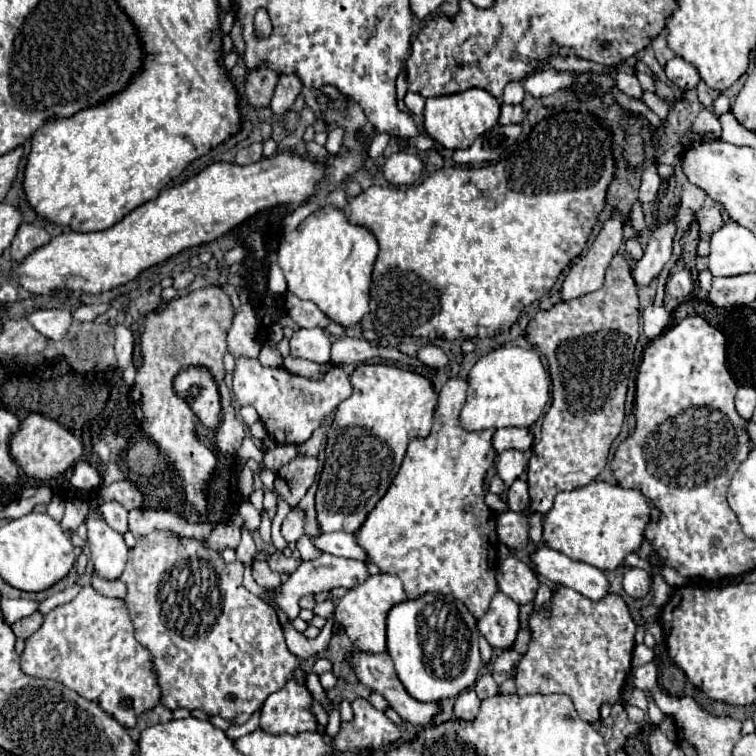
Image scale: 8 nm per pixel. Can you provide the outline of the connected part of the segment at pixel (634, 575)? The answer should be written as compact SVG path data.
M631 567L627 569L625 573L625 579L623 579L623 589L633 597L633 599L641 599L649 593L651 589L651 577L647 571L639 569L639 567Z

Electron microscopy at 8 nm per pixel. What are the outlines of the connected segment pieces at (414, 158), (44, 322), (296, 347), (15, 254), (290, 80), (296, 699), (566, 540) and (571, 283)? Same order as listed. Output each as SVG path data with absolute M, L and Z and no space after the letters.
M397 151L387 157L383 165L383 177L391 185L411 185L419 179L423 163L415 151Z
M39 309L39 333L47 339L59 341L71 327L71 311L65 309Z
M321 327L299 329L291 337L291 355L315 363L327 363L331 353L331 341Z
M23 223L19 229L17 229L17 235L9 247L9 253L11 253L11 259L15 263L21 263L27 255L31 255L35 249L43 247L49 243L49 233L43 231L41 227L35 227L35 225L27 225Z
M281 75L279 81L277 81L277 87L275 87L275 95L271 99L271 111L281 115L285 111L291 109L291 105L295 103L297 95L301 93L303 85L299 81L297 75Z
M291 679L287 681L287 685L275 693L271 693L263 707L261 707L261 729L265 733L271 733L271 735L283 735L283 733L289 733L289 735L299 735L303 731L317 731L317 719L311 711L313 707L313 697L305 685L305 679Z
M591 481L585 487L561 491L555 497L551 511L543 517L543 543L573 561L589 563L601 571L617 569L623 565L627 553L639 549L645 523L657 515L659 513L641 493L603 481Z
M613 211L613 215L603 223L597 239L593 241L591 249L575 263L569 271L569 275L563 281L561 299L569 301L581 295L587 295L591 291L597 291L603 285L605 271L613 259L613 255L619 251L623 243L623 219L619 211Z

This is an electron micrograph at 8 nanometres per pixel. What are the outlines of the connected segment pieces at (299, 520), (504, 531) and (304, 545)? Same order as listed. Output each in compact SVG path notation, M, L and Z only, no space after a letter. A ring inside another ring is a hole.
M295 509L285 517L281 535L285 537L287 543L295 543L303 535L303 511L301 509Z
M505 511L497 517L497 537L507 547L523 549L529 541L529 521L525 515L515 511Z
M303 535L303 537L299 539L299 547L297 547L297 551L301 553L303 561L311 561L311 559L315 559L315 557L319 557L319 555L323 553L321 549L317 549L317 547L313 545L313 541L311 541L307 535Z

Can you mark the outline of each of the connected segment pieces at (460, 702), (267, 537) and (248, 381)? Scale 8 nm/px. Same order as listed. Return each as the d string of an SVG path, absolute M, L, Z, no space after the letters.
M467 689L455 701L455 717L457 719L473 719L479 713L479 705L481 705L481 699L477 697L475 689Z
M263 511L263 517L261 519L261 525L259 527L259 533L264 542L267 544L272 544L271 538L271 523L267 511Z
M239 357L233 373L233 393L239 405L253 405L267 427L267 433L277 443L305 443L311 433L323 423L323 419L337 409L337 405L349 397L349 375L343 367L333 365L321 381L311 381L301 375L293 375L283 367L263 367L257 359Z

